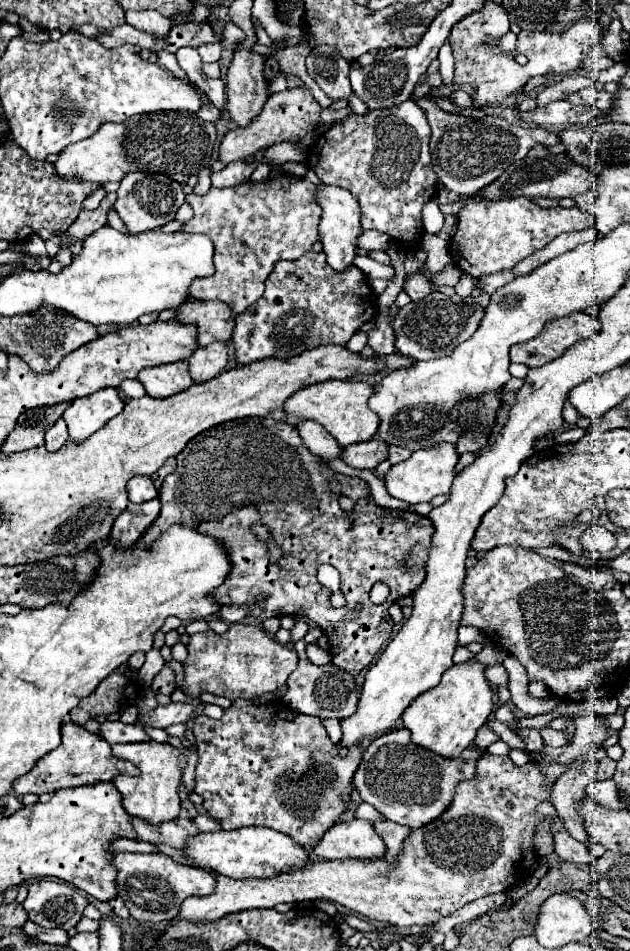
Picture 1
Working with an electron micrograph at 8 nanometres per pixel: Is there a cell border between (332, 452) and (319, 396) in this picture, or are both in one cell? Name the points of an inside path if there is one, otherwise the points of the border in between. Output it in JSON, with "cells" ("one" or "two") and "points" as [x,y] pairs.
{"cells":"two","points":[[296,426],[298,422],[305,419],[315,420],[335,438],[335,441],[343,449]]}

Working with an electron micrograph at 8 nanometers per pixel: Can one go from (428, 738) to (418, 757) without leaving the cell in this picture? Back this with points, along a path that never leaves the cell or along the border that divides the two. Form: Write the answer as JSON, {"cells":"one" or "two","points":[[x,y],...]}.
{"cells":"two","points":[[405,727],[410,731],[410,738],[416,746],[425,748],[438,756],[442,756],[442,758],[457,758],[466,748],[473,745]]}

